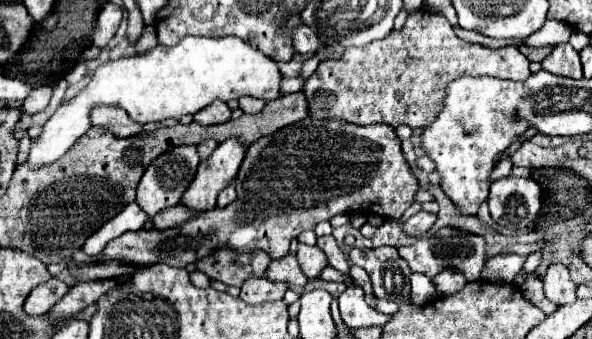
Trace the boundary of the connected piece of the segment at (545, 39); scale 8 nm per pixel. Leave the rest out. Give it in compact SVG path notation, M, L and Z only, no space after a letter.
M547 20L543 28L537 34L531 34L525 44L527 46L555 46L561 42L569 42L573 28L569 24L563 24L561 20Z

